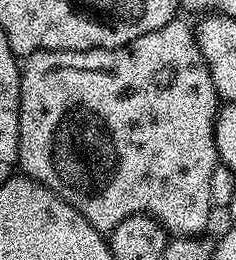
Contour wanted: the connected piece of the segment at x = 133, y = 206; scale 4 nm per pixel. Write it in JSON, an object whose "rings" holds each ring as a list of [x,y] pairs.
{"rings":[[[183,18],[166,22],[158,30],[150,30],[150,34],[142,34],[121,48],[95,48],[94,50],[42,50],[31,52],[23,57],[20,69],[20,141],[18,142],[18,168],[29,180],[44,184],[54,194],[58,194],[90,226],[94,226],[102,234],[110,234],[122,218],[130,218],[139,212],[146,212],[159,221],[164,231],[173,237],[200,236],[207,226],[208,219],[214,213],[214,205],[210,198],[210,174],[214,174],[218,163],[216,155],[216,114],[218,97],[216,87],[210,78],[210,70],[204,61],[202,50],[196,41],[193,25],[187,24]]]}

